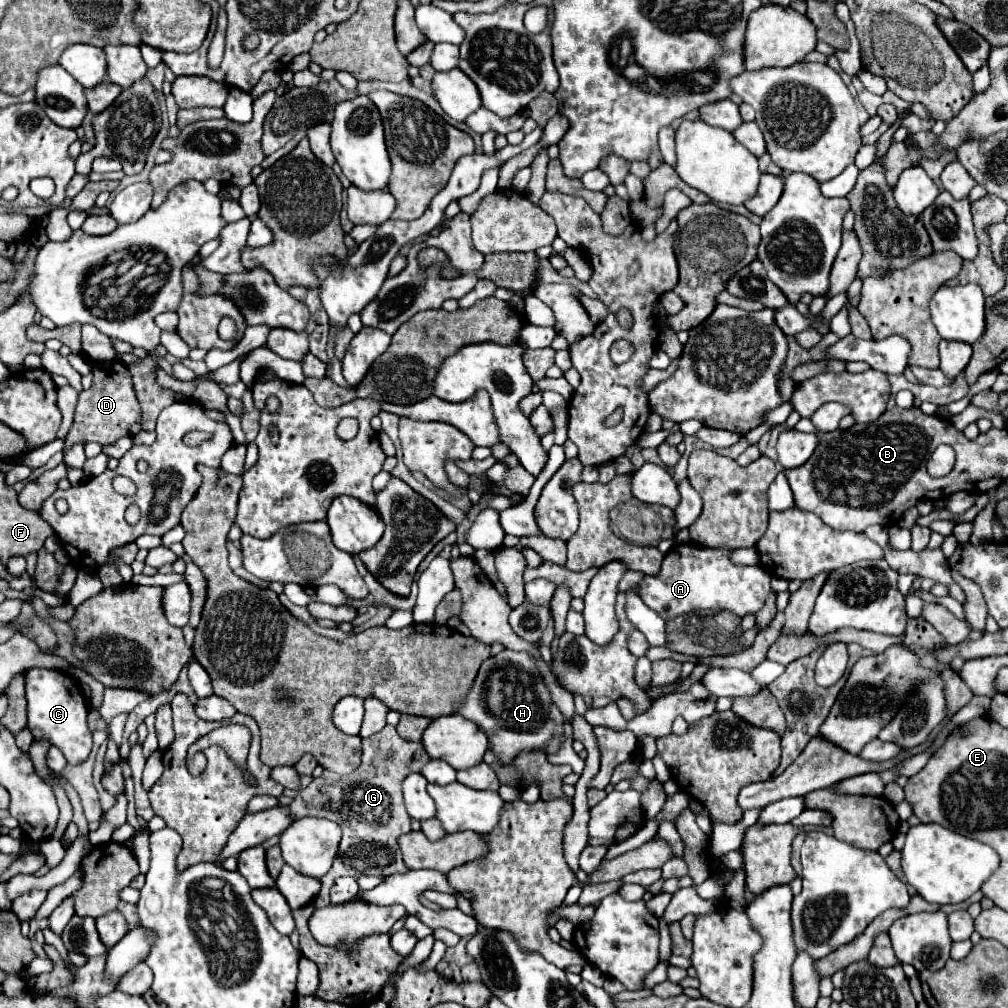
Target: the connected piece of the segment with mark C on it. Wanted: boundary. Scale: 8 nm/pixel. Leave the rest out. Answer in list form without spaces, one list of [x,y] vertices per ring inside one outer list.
[[[31,668],[25,672],[25,698],[27,698],[27,730],[33,738],[55,744],[69,764],[83,762],[91,752],[91,730],[87,726],[89,704],[81,684],[67,672],[49,668]]]

